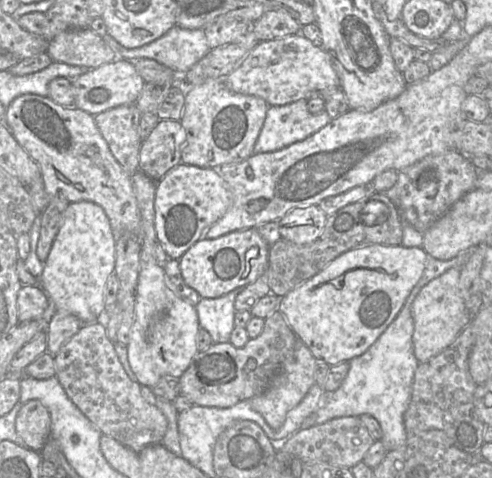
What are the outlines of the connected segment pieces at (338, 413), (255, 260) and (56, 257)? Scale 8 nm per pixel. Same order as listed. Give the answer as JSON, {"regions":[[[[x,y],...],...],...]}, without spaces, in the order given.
{"regions":[[[[468,248],[461,251],[449,260],[438,260],[427,254],[423,274],[412,288],[394,320],[363,354],[349,361],[348,373],[339,388],[333,393],[324,393],[324,400],[302,422],[301,429],[308,429],[334,418],[359,417],[367,414],[379,422],[383,433],[380,441],[387,452],[405,448],[408,437],[404,426],[404,413],[410,403],[414,373],[419,364],[413,353],[414,323],[411,315],[411,305],[422,287],[432,279],[440,276],[450,268],[462,267],[470,257],[472,249]]],[[[256,228],[230,232],[216,239],[201,238],[179,259],[182,278],[201,298],[218,298],[255,282],[266,272],[269,245]]],[[[87,200],[69,203],[40,278],[34,277],[20,259],[17,275],[22,286],[41,286],[57,311],[72,314],[83,324],[104,321],[104,287],[108,276],[114,273],[115,246],[116,238],[101,206]]]]}

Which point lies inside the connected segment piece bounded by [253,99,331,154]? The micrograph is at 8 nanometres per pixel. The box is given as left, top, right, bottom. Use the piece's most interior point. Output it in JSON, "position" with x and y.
{"position":[284,125]}

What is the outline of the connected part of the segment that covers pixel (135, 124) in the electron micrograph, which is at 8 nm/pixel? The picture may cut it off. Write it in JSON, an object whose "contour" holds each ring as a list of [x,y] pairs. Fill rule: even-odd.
{"contour":[[[136,103],[120,105],[94,116],[95,123],[107,142],[111,153],[129,174],[139,170],[139,151],[142,143],[140,137],[140,117],[141,113]]]}

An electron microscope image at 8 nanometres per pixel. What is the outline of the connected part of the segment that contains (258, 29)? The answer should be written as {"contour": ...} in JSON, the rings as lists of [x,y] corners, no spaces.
{"contour":[[[268,9],[263,16],[251,25],[251,30],[259,42],[296,35],[302,26],[283,9]]]}

